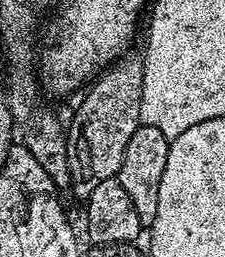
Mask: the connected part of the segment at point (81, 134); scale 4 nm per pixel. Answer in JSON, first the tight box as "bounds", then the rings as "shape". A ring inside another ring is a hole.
{"bounds":[65,54,143,197],"shape":[[[133,54],[122,55],[88,84],[73,120],[67,123],[65,144],[69,187],[81,197],[88,197],[95,185],[116,176],[123,165],[127,141],[131,141],[135,129],[142,126],[143,58],[140,54]]]}

